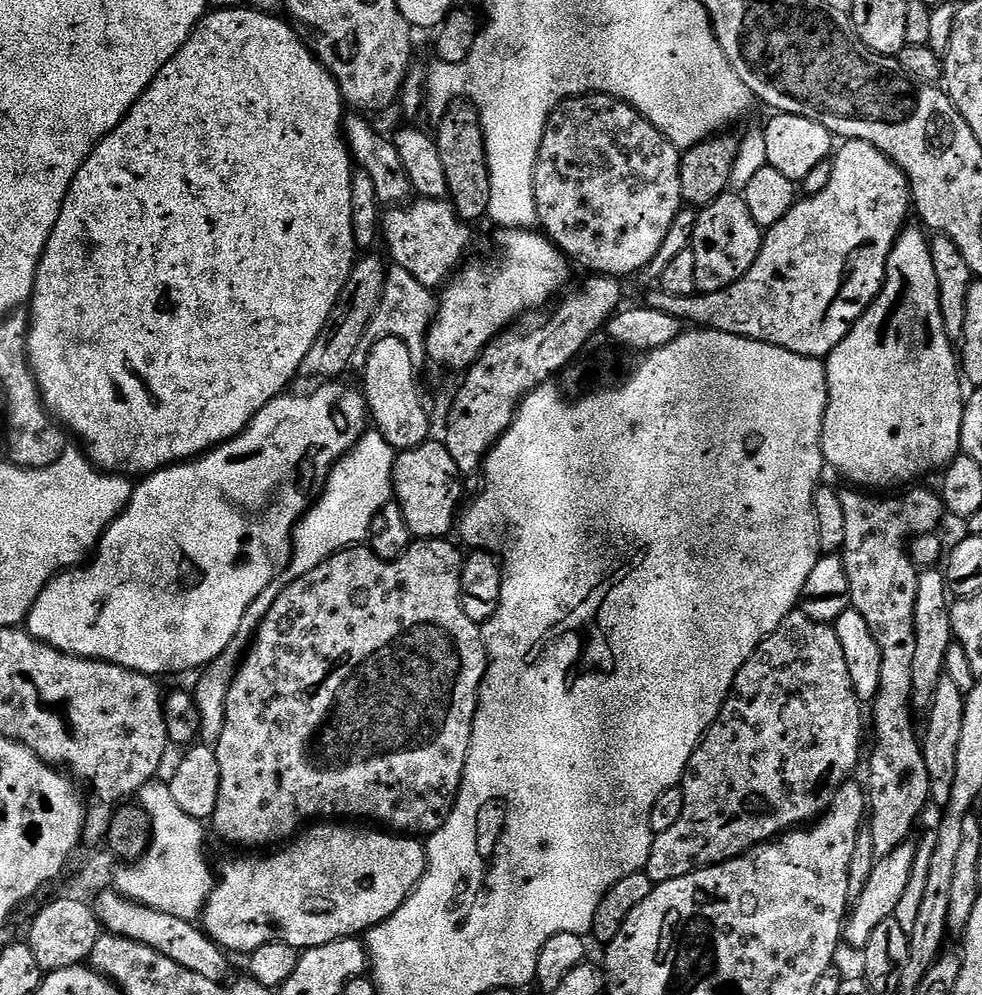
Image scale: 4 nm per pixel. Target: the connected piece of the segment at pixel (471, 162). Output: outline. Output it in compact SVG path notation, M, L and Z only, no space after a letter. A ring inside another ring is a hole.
M467 102L453 103L452 107L439 117L437 128L434 128L438 154L442 157L442 166L446 166L447 199L456 207L461 220L473 222L489 215L492 207L490 190L490 170L486 138L482 130L480 115L475 106Z

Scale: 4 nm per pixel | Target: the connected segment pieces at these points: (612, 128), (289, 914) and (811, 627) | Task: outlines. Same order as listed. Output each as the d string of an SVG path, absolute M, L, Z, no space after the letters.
M589 94L586 96L573 96L570 100L564 100L559 104L554 111L550 114L548 125L544 131L542 138L542 146L538 150L538 162L534 170L534 202L536 203L536 219L539 227L542 229L545 236L560 247L561 252L568 257L573 265L581 264L584 268L589 268L587 271L592 274L599 274L602 276L614 276L617 278L625 278L624 276L632 276L635 274L643 273L644 267L654 259L658 254L658 250L662 250L662 242L666 242L666 234L670 234L670 226L674 226L674 218L682 210L682 178L680 177L680 157L682 155L681 149L666 138L666 134L662 134L662 130L658 130L650 121L647 120L638 110L634 110L631 104L627 104L625 100L619 100L613 96L601 96L599 94Z
M317 823L287 846L273 851L276 852L273 856L256 854L253 860L232 860L218 868L218 879L202 917L202 927L208 937L232 954L251 954L258 946L275 940L297 950L307 950L367 933L369 928L389 920L418 886L428 865L428 849L408 834L393 834L388 830L367 832L344 824L347 823Z
M799 610L791 612L782 622L782 626L778 626L778 630L774 630L774 634L766 637L756 647L754 654L750 654L742 670L738 670L718 718L708 727L704 739L694 750L682 781L684 790L682 815L679 816L678 822L674 822L674 826L670 826L670 830L657 832L652 837L650 858L643 872L652 879L653 885L674 882L674 878L682 878L694 870L702 870L733 860L735 856L749 852L757 844L766 844L770 840L777 839L786 832L815 821L817 817L827 812L828 807L832 805L832 799L836 797L836 792L843 784L853 779L852 771L860 764L860 739L864 736L864 728L866 732L866 716L865 713L863 716L860 711L862 711L862 705L858 694L854 694L854 682L850 682L850 670L846 667L846 653L842 650L842 642L838 642L835 627L831 624L814 622L814 618L810 618L805 612Z

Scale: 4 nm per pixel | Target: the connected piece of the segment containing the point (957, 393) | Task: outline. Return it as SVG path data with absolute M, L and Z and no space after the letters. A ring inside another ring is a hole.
M905 227L899 238L896 239L896 245L886 266L884 285L878 294L878 298L868 307L866 314L862 314L862 318L858 318L858 322L850 330L850 334L846 334L846 338L842 342L838 342L838 346L834 346L834 350L826 358L828 409L822 426L822 442L820 443L824 462L829 469L837 468L852 483L849 485L859 486L864 490L892 490L895 489L892 488L895 484L904 484L900 486L911 485L913 482L919 481L916 479L919 476L926 475L927 472L937 471L936 473L939 473L947 468L957 456L961 455L960 435L962 434L962 418L964 417L964 405L966 403L965 385L962 383L962 368L958 363L957 349L956 352L952 349L955 348L954 341L946 334L946 326L942 322L942 306L938 294L938 274L934 274L934 258L932 257L929 237L923 227L912 227Z

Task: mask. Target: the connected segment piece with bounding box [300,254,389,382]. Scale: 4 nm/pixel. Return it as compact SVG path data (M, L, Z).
M364 254L357 259L356 265L352 267L350 278L340 295L340 301L334 306L330 318L326 322L324 332L310 346L310 354L306 354L306 362L302 362L300 376L316 380L315 382L332 382L347 370L356 360L356 351L362 343L363 335L374 318L375 311L382 302L383 286L386 282L389 265L385 257L372 256L376 254Z

